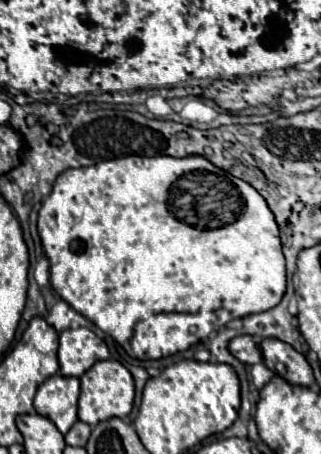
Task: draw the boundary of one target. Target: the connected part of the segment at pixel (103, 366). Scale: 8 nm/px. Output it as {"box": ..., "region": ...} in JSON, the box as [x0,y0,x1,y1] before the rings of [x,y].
{"box":[79,359,135,427],"region":[[[115,359],[97,361],[85,375],[81,377],[81,395],[79,395],[79,419],[91,427],[109,417],[125,419],[133,409],[135,385],[131,373]]]}

